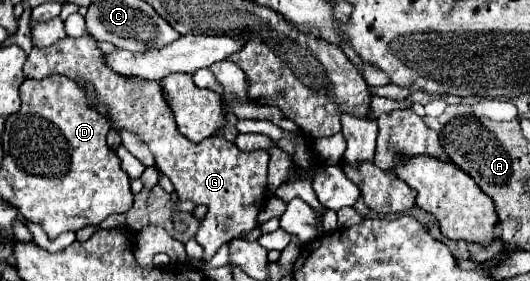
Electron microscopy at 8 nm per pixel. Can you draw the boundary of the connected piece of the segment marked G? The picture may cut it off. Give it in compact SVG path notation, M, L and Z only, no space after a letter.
M90 36L62 38L48 48L32 48L32 52L28 54L28 60L24 64L24 76L40 80L40 78L46 78L52 74L64 74L72 80L88 78L96 86L98 98L108 108L110 118L120 128L126 128L126 130L132 130L134 134L138 134L142 138L142 142L152 150L152 154L156 158L158 172L166 174L172 180L176 196L180 200L192 200L194 204L208 204L208 214L200 222L200 228L196 234L196 242L204 248L202 260L208 262L224 242L228 242L230 238L234 238L242 232L256 228L256 216L266 202L266 176L268 176L268 160L270 160L268 152L266 150L242 152L236 148L236 144L224 140L222 136L206 138L202 142L192 142L192 140L184 138L176 130L176 122L172 118L172 112L168 110L168 104L164 104L164 100L162 100L164 96L162 96L160 84L158 82L132 82L132 78L120 78L118 74L112 74L112 70L108 70L108 66L104 66L104 62L100 62L100 54L102 52L100 52L96 40Z

